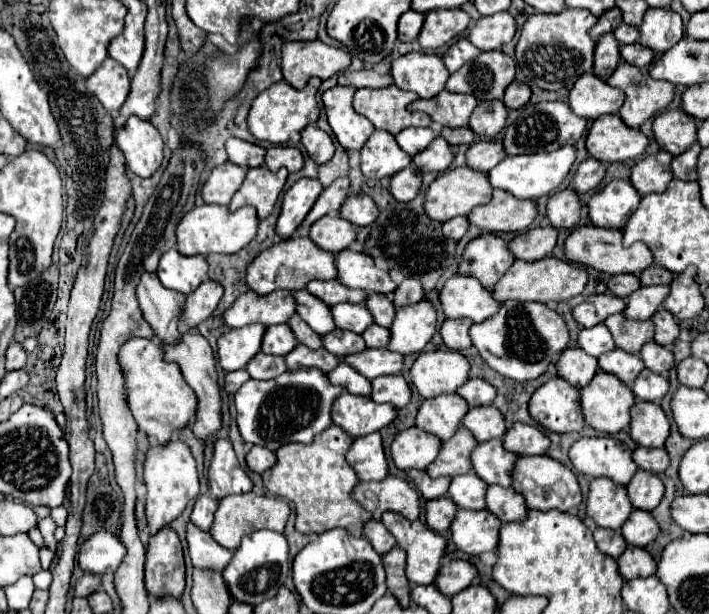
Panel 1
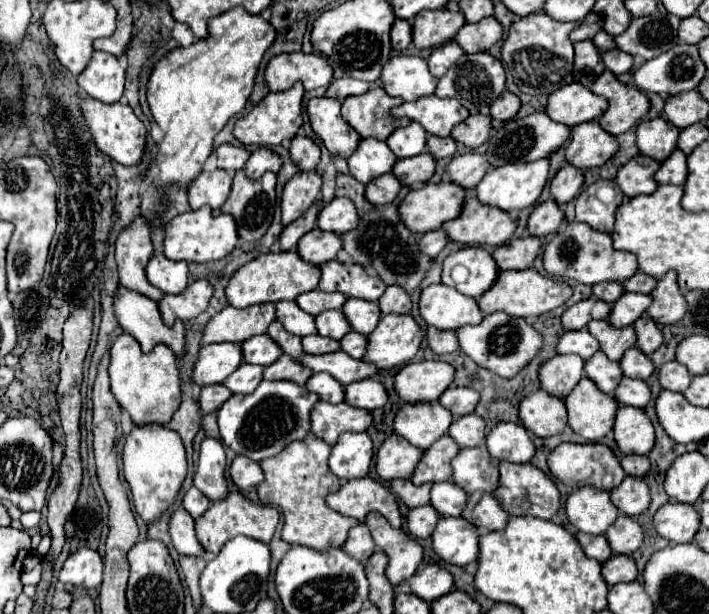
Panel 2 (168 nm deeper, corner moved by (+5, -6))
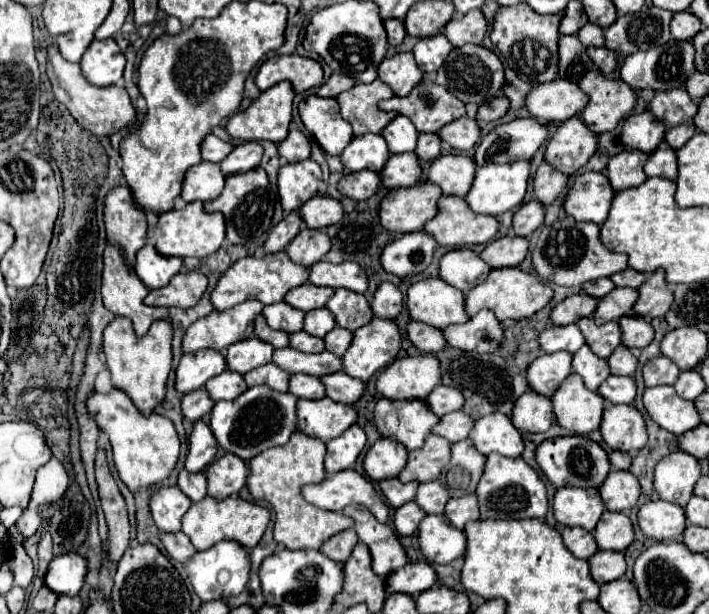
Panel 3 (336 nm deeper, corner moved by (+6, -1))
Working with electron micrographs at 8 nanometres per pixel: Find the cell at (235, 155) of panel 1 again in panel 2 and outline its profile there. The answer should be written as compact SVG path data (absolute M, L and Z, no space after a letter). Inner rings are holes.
M223 143L217 147L215 151L217 155L217 167L219 169L225 169L225 171L237 171L237 169L243 169L247 159L249 159L249 151L245 147L235 147L235 145L229 145L229 143Z

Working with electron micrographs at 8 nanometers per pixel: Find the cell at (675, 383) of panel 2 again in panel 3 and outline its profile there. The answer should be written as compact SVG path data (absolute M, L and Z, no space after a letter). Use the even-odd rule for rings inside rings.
M666 356L652 358L642 368L642 378L646 386L660 386L660 384L674 384L678 380L678 366L670 362Z

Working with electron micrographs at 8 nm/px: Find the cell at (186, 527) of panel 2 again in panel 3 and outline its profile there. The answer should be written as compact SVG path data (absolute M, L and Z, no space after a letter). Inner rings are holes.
M162 486L150 498L150 512L162 532L178 532L190 504L190 498L186 498L178 486Z

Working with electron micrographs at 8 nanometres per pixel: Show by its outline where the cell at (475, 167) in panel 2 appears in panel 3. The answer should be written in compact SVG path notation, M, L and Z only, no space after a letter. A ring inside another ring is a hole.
M466 154L438 156L428 168L428 180L440 186L444 196L464 198L472 186L476 162Z

